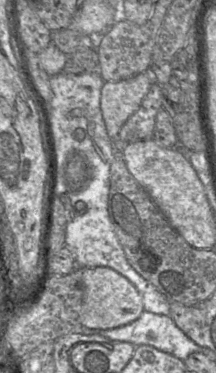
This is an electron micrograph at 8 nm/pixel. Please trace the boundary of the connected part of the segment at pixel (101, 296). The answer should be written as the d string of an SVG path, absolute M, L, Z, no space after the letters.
M109 267L83 268L83 298L79 322L91 329L112 329L136 320L144 311L142 298L135 286Z

